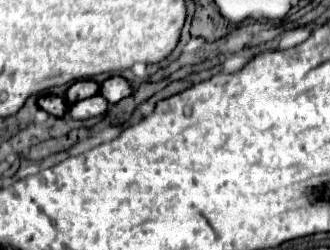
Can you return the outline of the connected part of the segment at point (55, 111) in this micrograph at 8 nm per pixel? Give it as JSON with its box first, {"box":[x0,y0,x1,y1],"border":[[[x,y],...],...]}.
{"box":[38,95,68,117],"border":[[[46,95],[46,97],[40,97],[38,105],[48,111],[50,115],[56,115],[56,117],[64,117],[66,111],[68,111],[68,103],[66,99],[62,97],[56,97],[56,95]]]}

